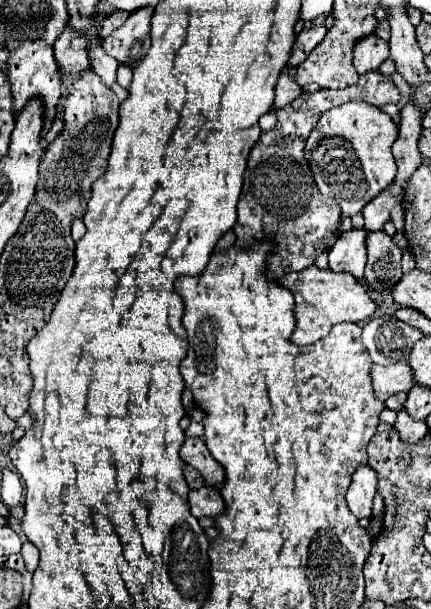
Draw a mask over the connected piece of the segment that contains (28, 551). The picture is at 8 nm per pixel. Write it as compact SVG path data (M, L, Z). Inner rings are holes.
M25 541L25 543L23 543L23 549L21 549L21 555L23 555L23 559L25 559L25 569L33 573L35 567L39 565L39 551L37 551L37 547L35 547L33 543Z

